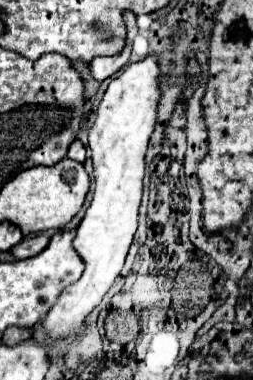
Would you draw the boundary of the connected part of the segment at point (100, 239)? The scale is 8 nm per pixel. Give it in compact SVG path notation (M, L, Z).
M148 55L112 79L98 105L96 121L88 131L88 145L94 161L94 199L78 225L74 239L74 247L86 263L86 269L76 283L60 293L58 301L48 311L44 327L48 329L50 345L62 337L76 335L82 329L86 315L102 301L124 267L124 259L138 229L138 209L144 189L144 157L158 121L160 97L160 63L156 55Z

